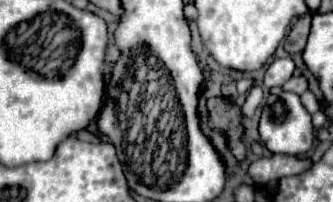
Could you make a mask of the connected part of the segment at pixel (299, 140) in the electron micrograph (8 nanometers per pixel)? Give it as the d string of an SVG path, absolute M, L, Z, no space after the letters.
M285 91L281 95L269 95L269 99L265 101L259 121L259 135L263 145L275 155L305 155L313 149L315 143L315 129L311 125L311 115L301 105L299 95Z

